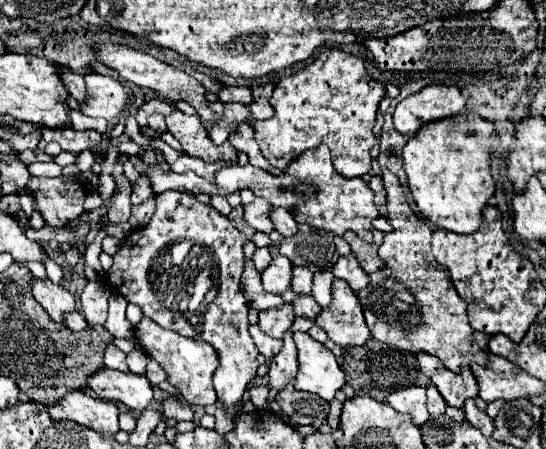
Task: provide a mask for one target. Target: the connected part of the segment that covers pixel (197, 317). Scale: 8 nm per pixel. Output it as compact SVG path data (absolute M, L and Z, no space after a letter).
M164 191L162 195L156 197L156 211L154 211L152 219L148 221L148 225L142 227L142 229L138 229L138 231L134 231L134 233L122 243L122 247L118 249L118 253L112 255L112 267L110 267L110 271L104 275L104 279L106 279L106 283L108 283L110 287L116 287L116 291L120 291L120 295L122 295L128 303L138 305L138 307L144 311L144 315L150 317L150 319L154 319L160 327L172 329L172 331L176 331L176 333L180 333L180 335L184 335L184 337L198 337L198 339L210 343L210 345L218 351L220 365L218 365L218 369L216 369L216 373L214 373L214 389L216 389L218 401L224 405L224 411L226 411L226 415L228 415L230 419L234 419L234 417L240 413L242 395L244 395L244 391L246 391L246 385L248 385L248 381L254 377L254 373L256 373L256 369L258 369L258 361L256 361L258 349L254 347L254 341L252 341L252 337L250 337L250 333L248 333L248 327L250 327L250 325L248 325L248 303L246 303L246 299L244 299L244 295L242 295L242 291L240 291L240 277L242 277L242 271L244 271L244 253L242 253L242 247L244 247L246 241L250 241L250 239L248 239L246 235L242 235L242 231L238 231L238 229L230 223L230 219L224 217L224 215L220 215L212 205L196 201L194 195L182 195L182 193L178 193L178 191Z

